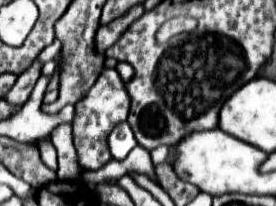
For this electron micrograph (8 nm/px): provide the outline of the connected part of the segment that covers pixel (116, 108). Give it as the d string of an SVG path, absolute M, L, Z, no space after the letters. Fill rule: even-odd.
M105 68L97 82L91 86L89 94L75 104L75 118L73 118L73 144L77 150L77 164L83 170L97 170L111 160L107 136L119 124L125 122L129 116L131 98L125 90L125 82L121 80L115 68Z

